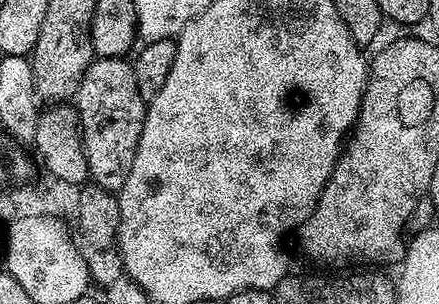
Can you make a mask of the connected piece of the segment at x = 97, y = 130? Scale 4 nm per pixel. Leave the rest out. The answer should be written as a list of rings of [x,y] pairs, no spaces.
[[[102,56],[94,59],[85,72],[75,97],[81,141],[89,167],[89,180],[103,190],[117,194],[131,174],[135,150],[143,134],[147,102],[135,86],[135,74],[128,59]]]

